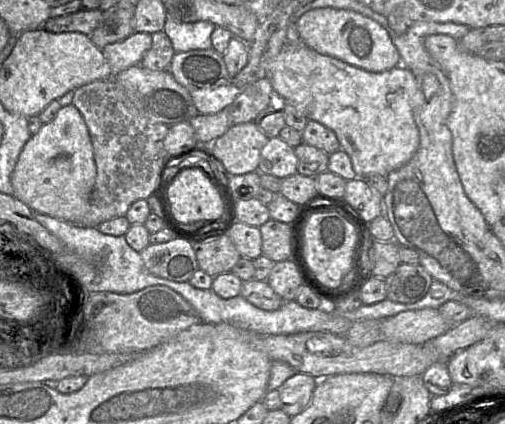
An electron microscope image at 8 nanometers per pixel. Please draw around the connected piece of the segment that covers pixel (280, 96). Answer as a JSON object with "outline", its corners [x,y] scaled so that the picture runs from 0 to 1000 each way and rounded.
{"outline":[[[570,101],[554,125],[531,149],[531,179],[545,217],[545,236],[574,243],[610,283],[628,285],[659,307],[673,349],[693,370],[707,420],[731,410],[766,415],[802,389],[824,361],[830,307],[818,276],[814,233],[826,215],[826,189],[816,167],[788,156],[758,170],[731,170],[689,151],[673,139],[640,130],[600,108]]]}

